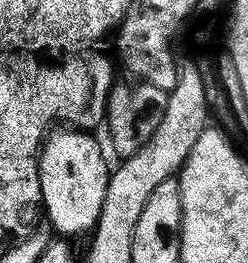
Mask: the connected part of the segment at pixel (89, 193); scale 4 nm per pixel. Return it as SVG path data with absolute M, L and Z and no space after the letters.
M66 127L63 133L54 131L47 136L40 154L38 174L42 184L42 204L45 216L50 216L54 229L66 237L89 234L102 214L110 182L111 166L106 166L102 145L89 132Z

